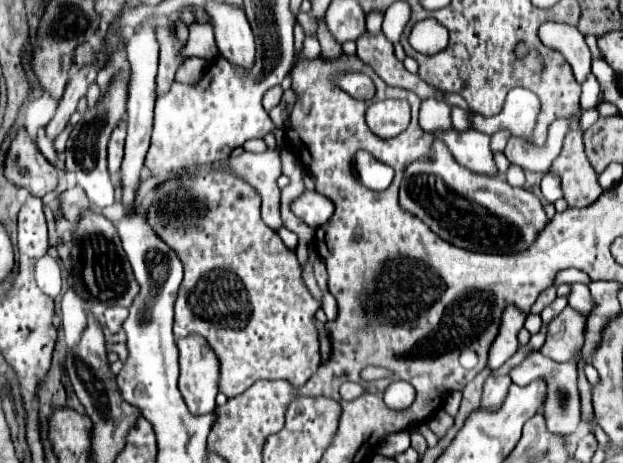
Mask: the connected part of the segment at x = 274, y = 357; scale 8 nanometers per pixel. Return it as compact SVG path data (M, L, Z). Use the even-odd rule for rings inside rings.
M221 167L215 171L209 169L199 169L193 177L183 179L179 183L163 183L163 187L159 187L159 205L151 205L149 209L149 217L157 217L157 221L147 221L151 225L151 229L157 233L157 237L161 241L165 241L179 257L179 261L183 263L185 269L185 277L181 283L181 289L177 295L177 303L175 303L175 325L173 325L173 333L177 337L187 337L187 335L201 335L205 337L207 345L213 349L213 353L219 359L219 391L225 393L229 397L229 381L259 381L259 379L269 379L269 373L297 373L297 383L305 383L319 367L319 331L313 323L313 315L319 309L319 301L307 291L307 287L301 281L301 265L297 261L297 255L293 251L289 251L279 233L269 229L263 219L261 219L261 195L241 177L237 177L229 167Z

